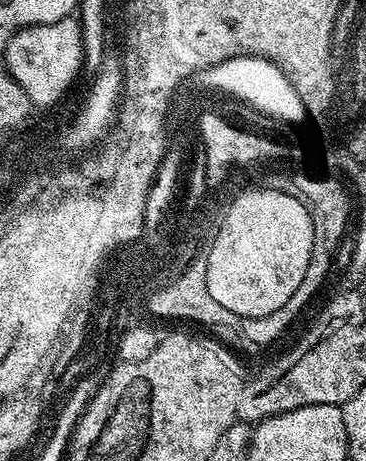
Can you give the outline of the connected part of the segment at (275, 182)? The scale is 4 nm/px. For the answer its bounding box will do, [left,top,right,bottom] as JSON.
[264,172,350,313]

